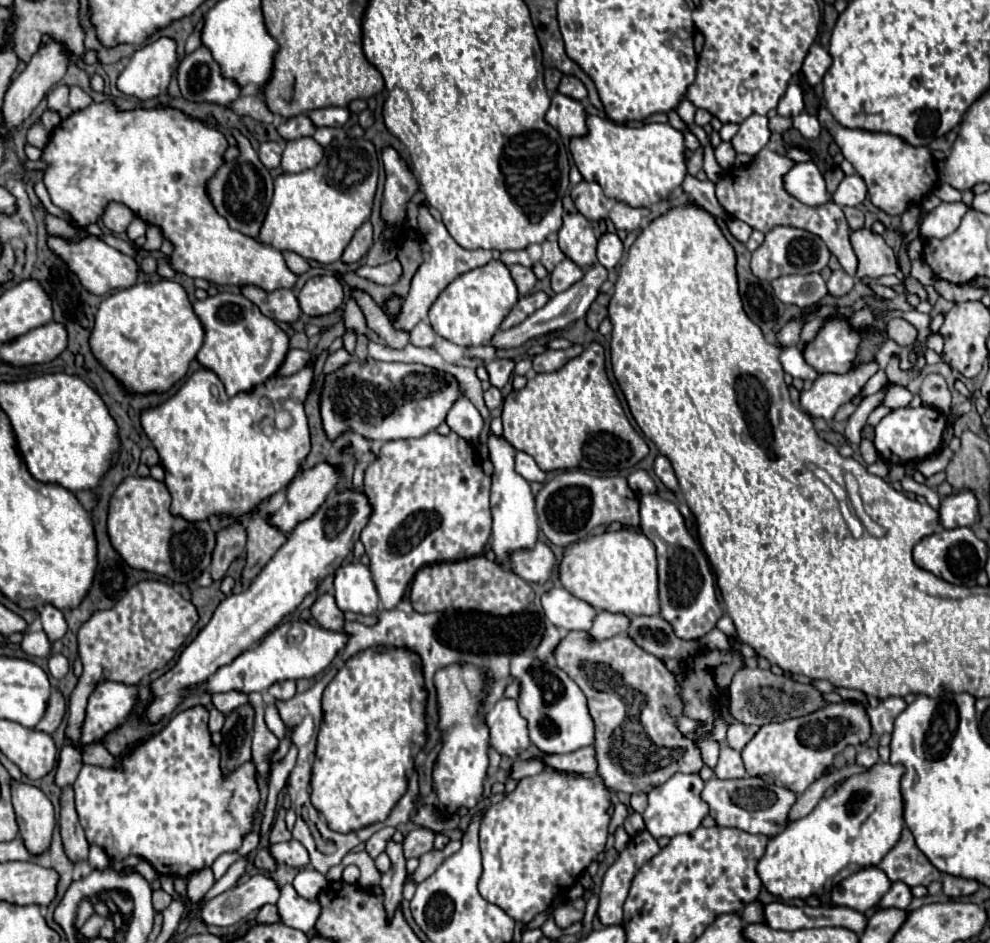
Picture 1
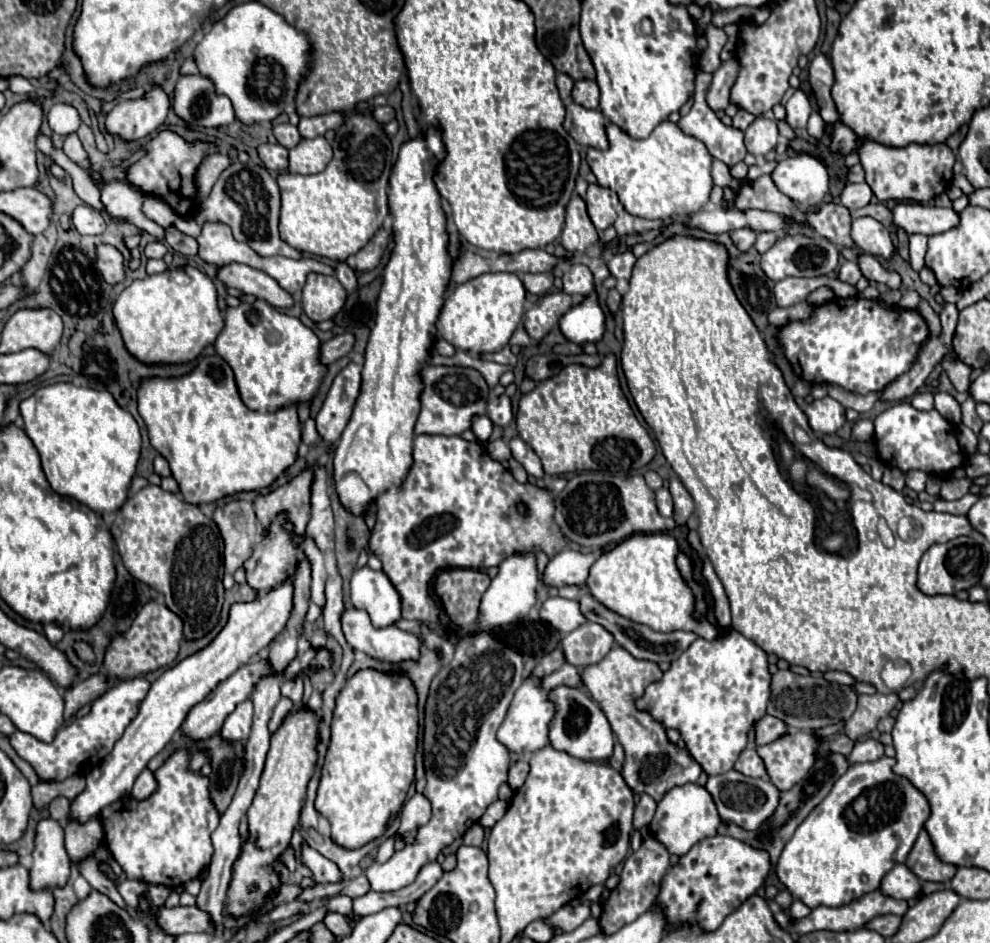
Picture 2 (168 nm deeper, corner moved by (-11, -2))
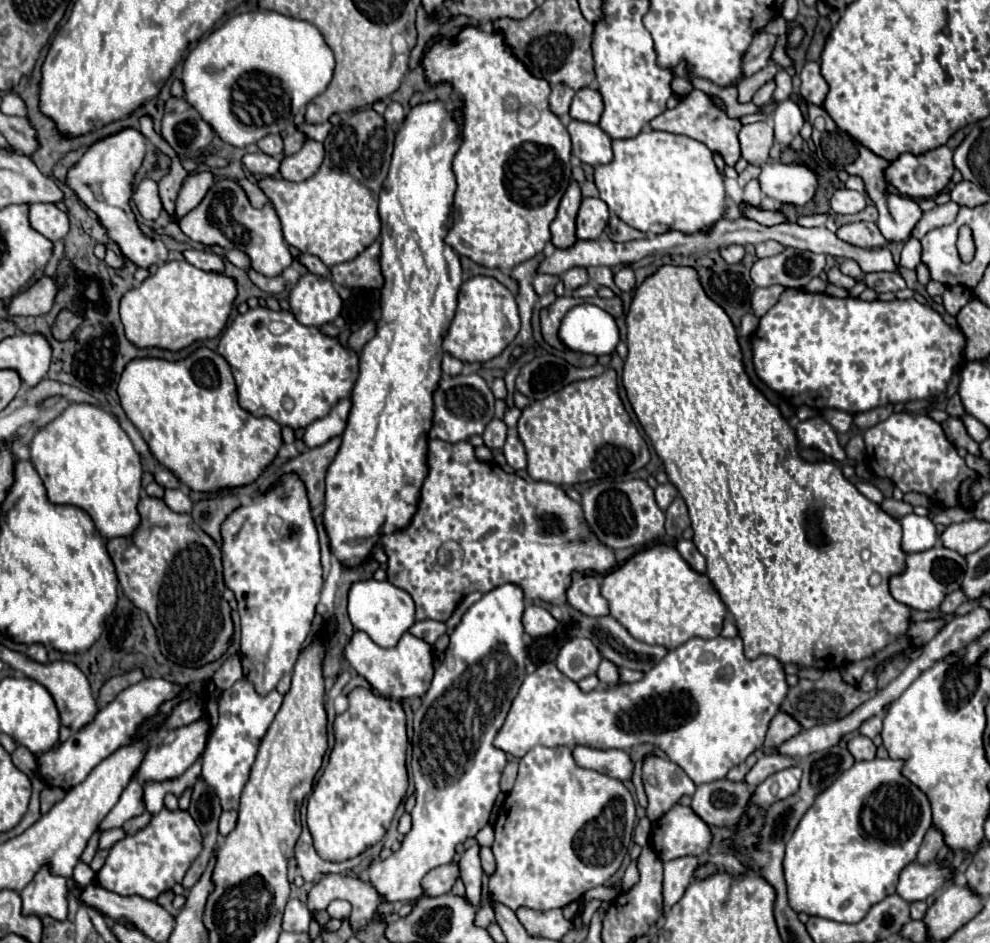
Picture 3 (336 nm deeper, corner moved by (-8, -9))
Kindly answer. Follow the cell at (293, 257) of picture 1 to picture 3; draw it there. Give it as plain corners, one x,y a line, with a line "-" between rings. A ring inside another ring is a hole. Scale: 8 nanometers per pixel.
229,178
217,180
209,188
203,202
185,218
179,220
179,228
193,242
199,242
205,246
219,244
229,250
239,248
249,256
251,266
263,276
277,276
293,262
289,246
285,246
283,234
281,234
281,222
277,218
273,204
265,202
263,208
255,208
249,202
247,192
241,188
237,180
229,180
-
227,224
229,224
229,230
227,230

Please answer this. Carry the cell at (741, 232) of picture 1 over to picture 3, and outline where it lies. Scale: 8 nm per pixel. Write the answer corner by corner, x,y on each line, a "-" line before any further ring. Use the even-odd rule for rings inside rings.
739,244
723,246
723,248
719,248
719,252
721,252
721,256
723,256
723,258
725,258
729,264
735,264
735,262
739,262
739,260
743,258
743,254
745,254
743,246
739,246

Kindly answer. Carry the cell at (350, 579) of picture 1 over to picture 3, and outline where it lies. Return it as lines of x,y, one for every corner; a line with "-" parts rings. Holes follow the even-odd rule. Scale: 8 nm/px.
361,580
355,582
349,590
349,604
347,604
347,612
351,618
351,624
357,630
363,630
369,634
369,638
379,644
379,646
395,646
397,640
401,638
401,634
405,634
411,624
415,622
415,604
411,600
411,596
407,592
403,592
401,588
395,588
391,582
383,580

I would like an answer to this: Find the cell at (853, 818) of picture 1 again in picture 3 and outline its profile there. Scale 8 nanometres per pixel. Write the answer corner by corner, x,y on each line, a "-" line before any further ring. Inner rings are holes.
901,760
855,762
831,788
821,792
815,804
801,818
795,834
787,842
783,870
789,904
795,912
821,916
835,922
859,922
867,910
895,892
899,872
917,856
925,832
931,828
931,806
927,796
901,774

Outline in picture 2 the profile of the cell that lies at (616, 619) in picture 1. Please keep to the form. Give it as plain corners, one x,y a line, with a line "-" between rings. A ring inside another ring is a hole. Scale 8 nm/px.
584,623
572,633
564,635
560,645
566,663
584,669
598,663
612,649
614,639
610,637
610,633
606,633
606,629
602,629
602,625

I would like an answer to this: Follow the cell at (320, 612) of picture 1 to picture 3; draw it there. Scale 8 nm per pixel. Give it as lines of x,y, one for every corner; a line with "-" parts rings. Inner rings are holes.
355,630
347,648
345,656
349,664
381,694
389,694
395,700
401,698
413,698
423,696
431,684
433,676
433,646
423,642
421,638
415,638
413,634
405,632
399,638
399,644
395,648
381,648
377,646
365,632

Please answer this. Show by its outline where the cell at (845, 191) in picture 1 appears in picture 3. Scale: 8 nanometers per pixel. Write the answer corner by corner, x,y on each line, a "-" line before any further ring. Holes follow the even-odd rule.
835,190
835,194
831,196
831,208
835,214
857,214
867,206
865,202
865,194
855,192
855,190

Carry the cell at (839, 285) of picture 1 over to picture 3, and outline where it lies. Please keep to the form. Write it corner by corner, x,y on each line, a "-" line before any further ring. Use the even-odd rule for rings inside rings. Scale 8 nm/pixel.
845,260
841,264
841,272
847,274
847,276
851,276
851,278
855,278
855,280
859,280
863,276
863,270
859,268
859,264
855,260

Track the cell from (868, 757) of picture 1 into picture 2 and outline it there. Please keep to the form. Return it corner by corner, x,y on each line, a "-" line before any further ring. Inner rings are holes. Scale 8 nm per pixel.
864,739
856,741
852,753
848,755
850,763
866,763
866,761
876,761
884,755
884,745
876,739

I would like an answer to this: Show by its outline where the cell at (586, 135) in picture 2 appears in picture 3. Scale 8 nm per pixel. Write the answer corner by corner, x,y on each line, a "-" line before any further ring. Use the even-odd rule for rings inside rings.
571,120
567,132
571,136
573,156
577,156
583,164
597,166
607,164
613,158
611,138
597,124

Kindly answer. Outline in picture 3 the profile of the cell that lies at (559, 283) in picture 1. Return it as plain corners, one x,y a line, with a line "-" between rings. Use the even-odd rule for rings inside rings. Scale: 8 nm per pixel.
571,268
571,270
567,270
567,272
561,276
561,280
565,282
565,292
567,292
567,294
571,294
573,290
577,290
579,286
589,284
587,270
585,270
585,268

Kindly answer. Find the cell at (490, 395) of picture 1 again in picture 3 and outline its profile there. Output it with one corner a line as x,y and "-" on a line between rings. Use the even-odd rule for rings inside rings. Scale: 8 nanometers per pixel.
493,418
491,424
487,424
487,428
483,432
485,446
491,448
491,450
501,450
503,444
505,444
505,438
507,438
507,426
505,426
505,422
499,420
499,418

